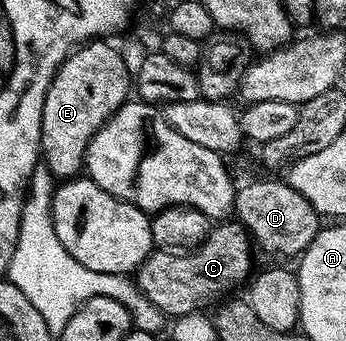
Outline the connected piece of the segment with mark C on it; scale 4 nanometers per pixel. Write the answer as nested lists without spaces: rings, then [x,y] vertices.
[[[231,223],[216,224],[208,237],[193,250],[152,251],[145,263],[141,263],[133,280],[145,295],[145,299],[149,299],[149,303],[153,303],[153,307],[157,307],[164,318],[174,319],[194,313],[214,297],[237,288],[239,284],[242,286],[252,276],[251,235],[238,223],[227,224]]]

